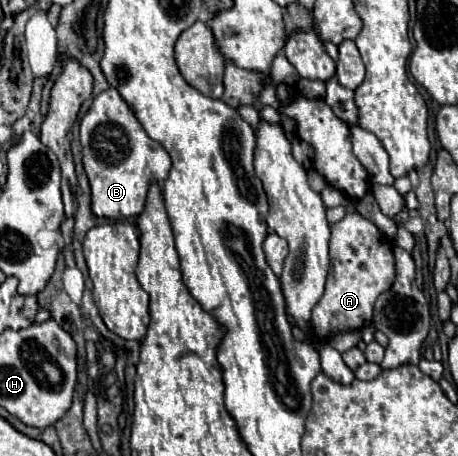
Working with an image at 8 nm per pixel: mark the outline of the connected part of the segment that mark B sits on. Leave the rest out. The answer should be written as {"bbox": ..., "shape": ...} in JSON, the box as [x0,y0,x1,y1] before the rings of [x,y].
{"bbox":[81,87,171,219],"shape":[[[113,87],[99,93],[81,117],[81,145],[83,167],[93,193],[91,209],[97,217],[127,219],[139,215],[145,207],[151,181],[165,181],[171,169],[171,157],[165,147],[145,133],[131,107]]]}

